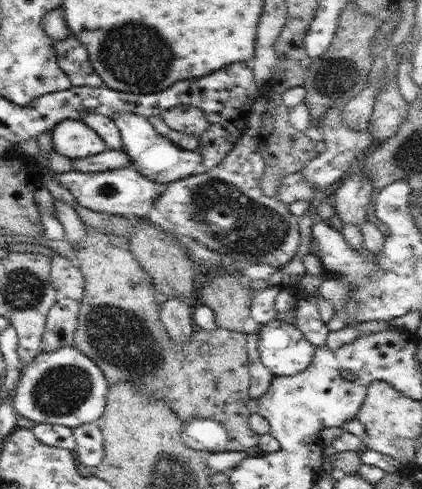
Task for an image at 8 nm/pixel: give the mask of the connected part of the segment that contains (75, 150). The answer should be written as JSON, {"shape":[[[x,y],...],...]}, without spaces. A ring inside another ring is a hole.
{"shape":[[[66,118],[51,130],[53,149],[70,159],[86,158],[107,149],[104,139],[80,119]]]}

